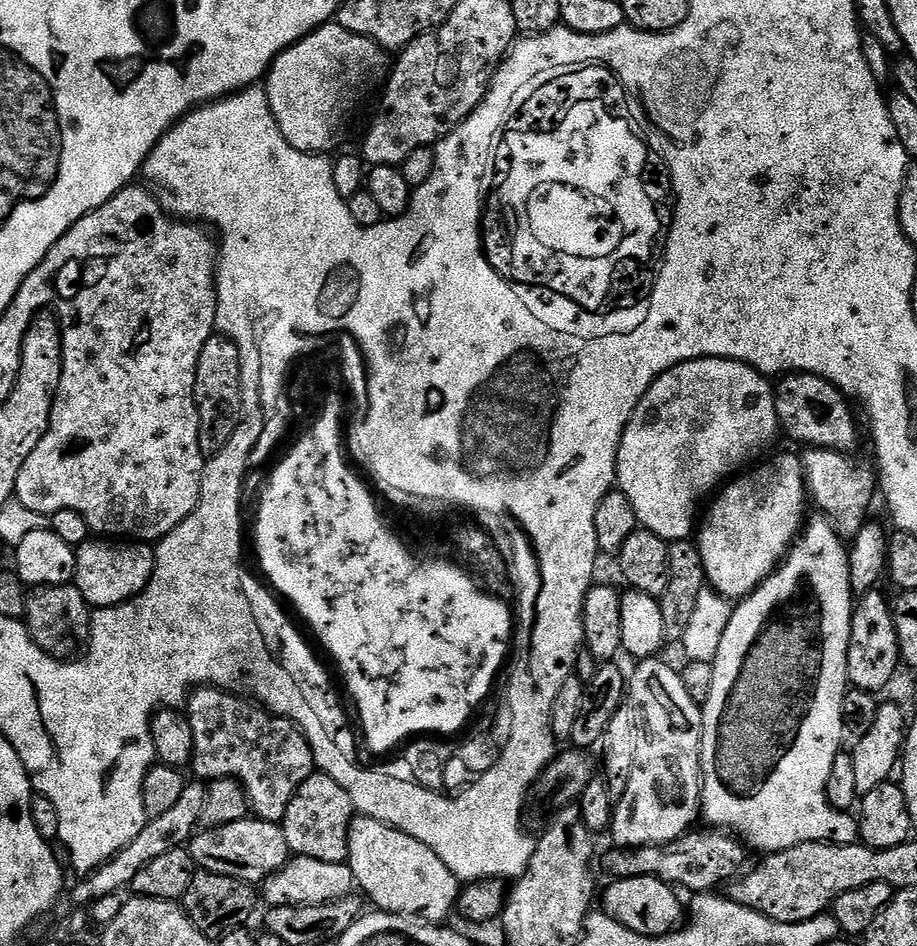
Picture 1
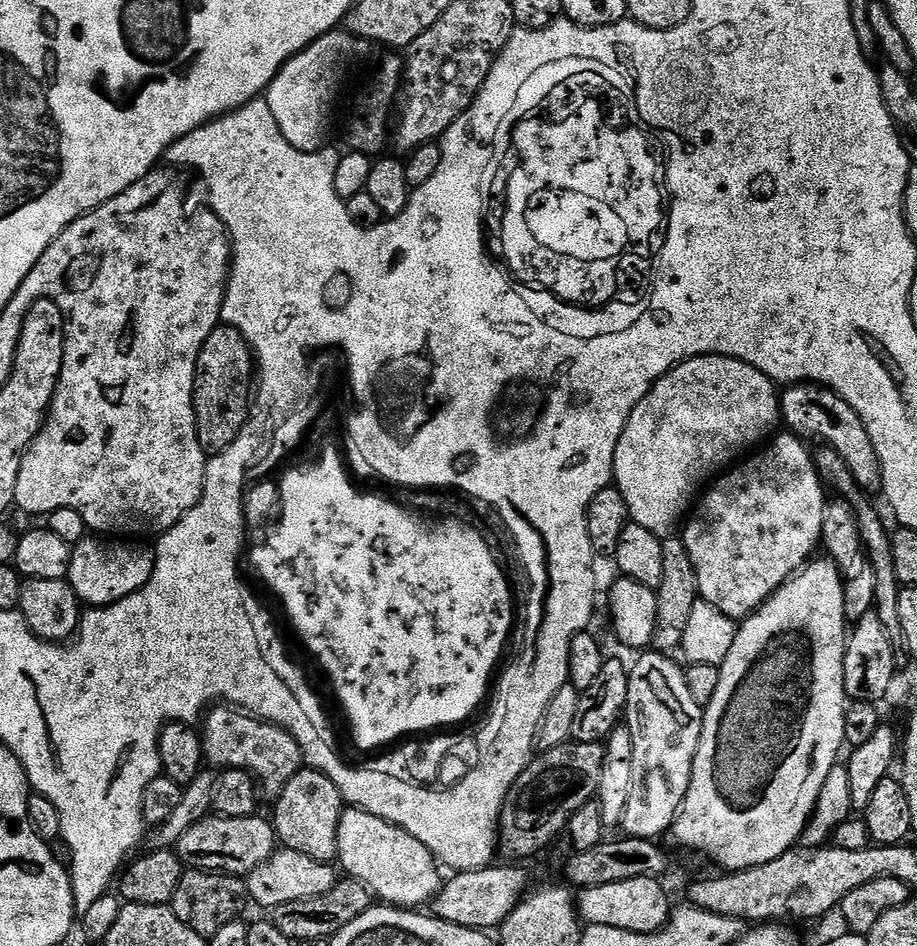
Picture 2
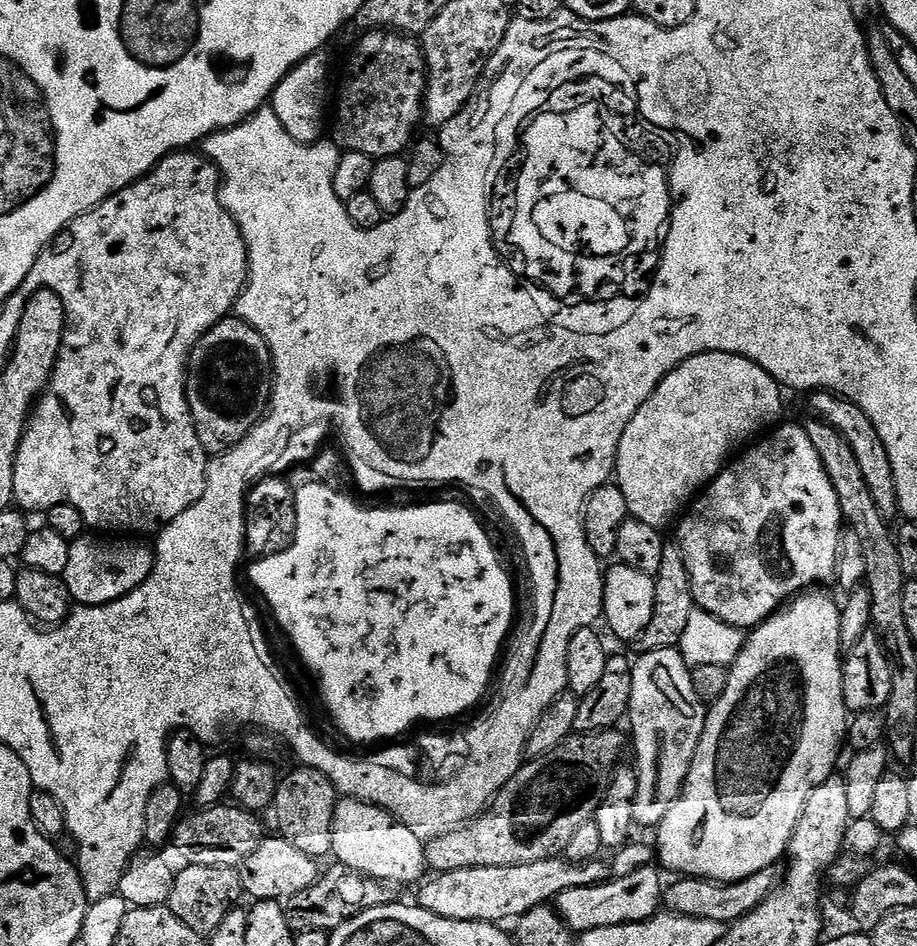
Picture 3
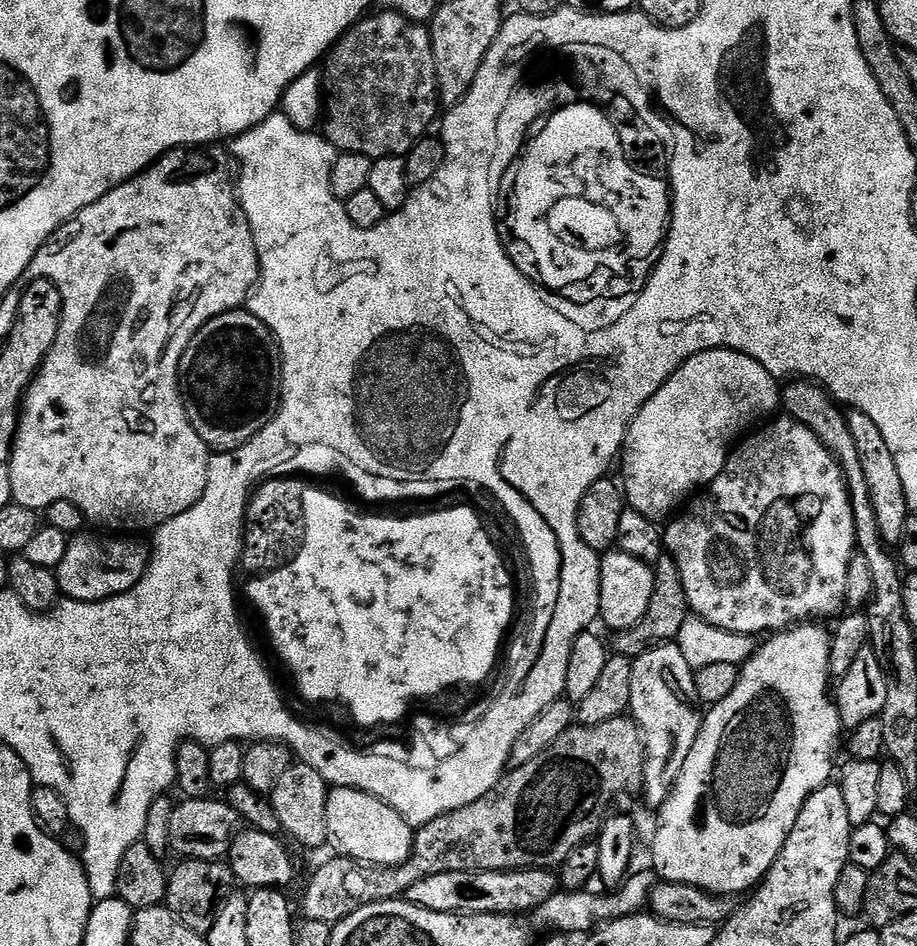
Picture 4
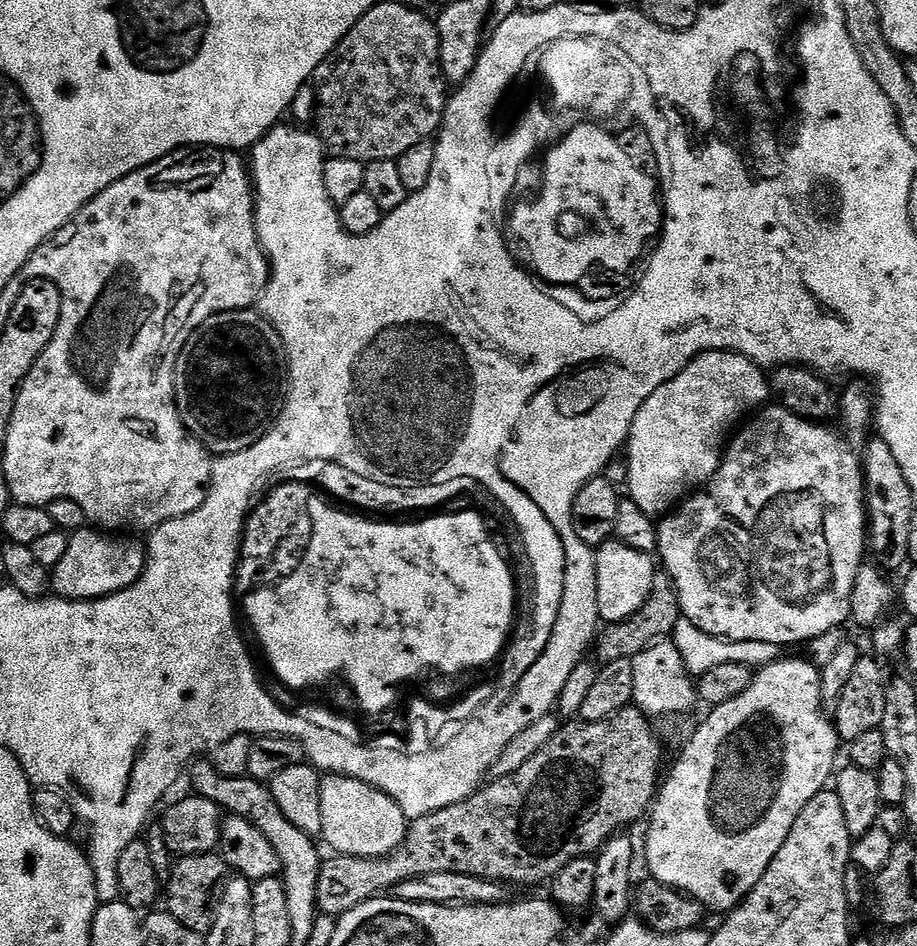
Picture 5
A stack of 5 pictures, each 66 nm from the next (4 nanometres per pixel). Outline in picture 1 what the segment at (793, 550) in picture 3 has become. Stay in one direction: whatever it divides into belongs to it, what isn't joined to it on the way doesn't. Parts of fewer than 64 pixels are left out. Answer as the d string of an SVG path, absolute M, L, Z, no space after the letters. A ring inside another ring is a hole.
M780 452L777 456L771 456L760 462L765 464L757 463L741 471L719 489L718 495L711 501L712 509L705 520L703 517L694 540L696 549L700 551L707 587L714 589L719 596L726 597L730 602L743 600L767 576L776 571L777 564L788 555L789 548L796 543L806 523L804 503L809 503L810 496L806 491L801 457L792 452Z

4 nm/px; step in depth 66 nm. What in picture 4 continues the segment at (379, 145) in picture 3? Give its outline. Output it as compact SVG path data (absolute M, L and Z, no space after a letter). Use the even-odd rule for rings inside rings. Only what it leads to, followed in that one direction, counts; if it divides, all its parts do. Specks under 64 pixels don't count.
M387 10L379 11L380 12L373 11L371 14L365 15L354 27L349 28L348 31L332 45L326 57L326 63L322 68L322 104L324 107L322 112L322 135L324 139L330 141L330 143L336 147L337 153L343 154L349 152L350 154L362 154L371 161L381 160L387 156L407 156L409 150L412 149L418 141L425 139L427 132L424 131L431 126L432 119L436 116L436 108L438 109L438 93L436 90L436 71L434 70L434 50L432 49L431 31L429 31L421 21L411 20L397 12L389 12Z

